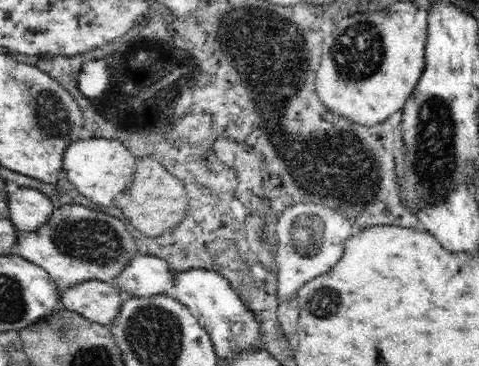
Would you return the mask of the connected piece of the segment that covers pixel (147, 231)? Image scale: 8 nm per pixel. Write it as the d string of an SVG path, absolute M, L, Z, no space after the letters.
M144 156L135 168L133 185L129 187L121 200L124 216L133 229L144 233L150 240L155 236L172 230L181 223L188 210L188 197L185 184L171 175L163 165L151 156Z

